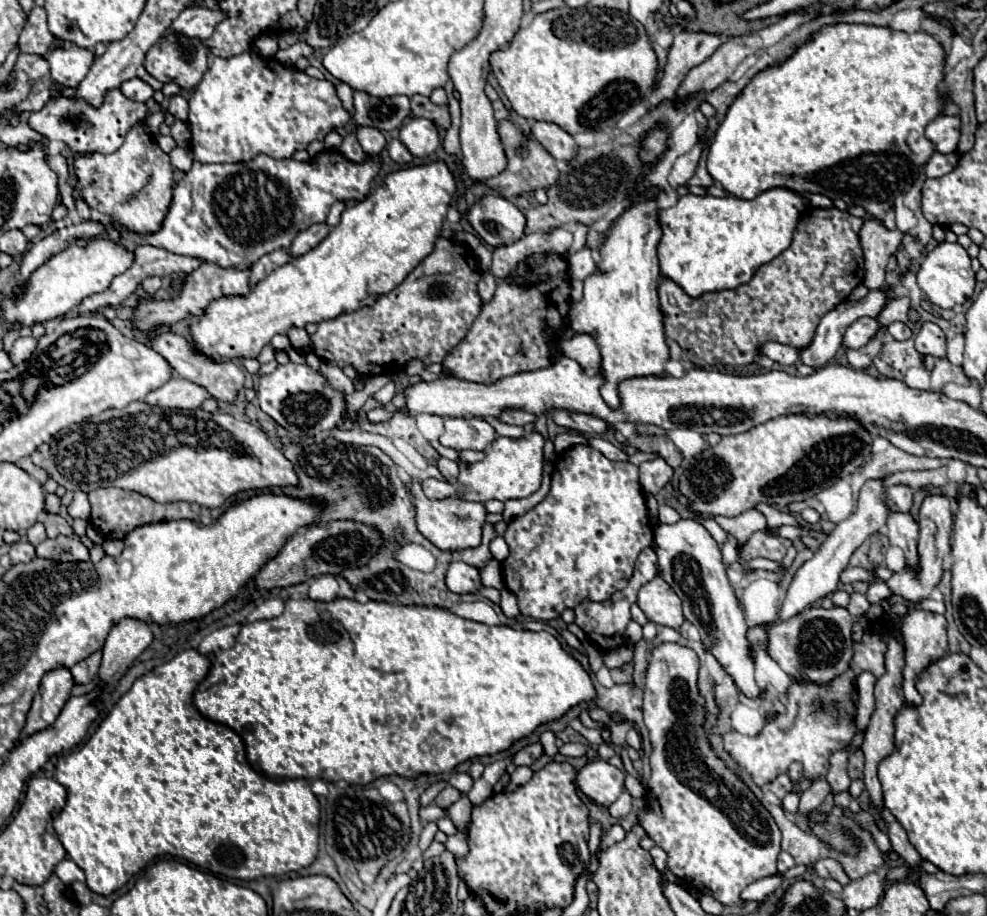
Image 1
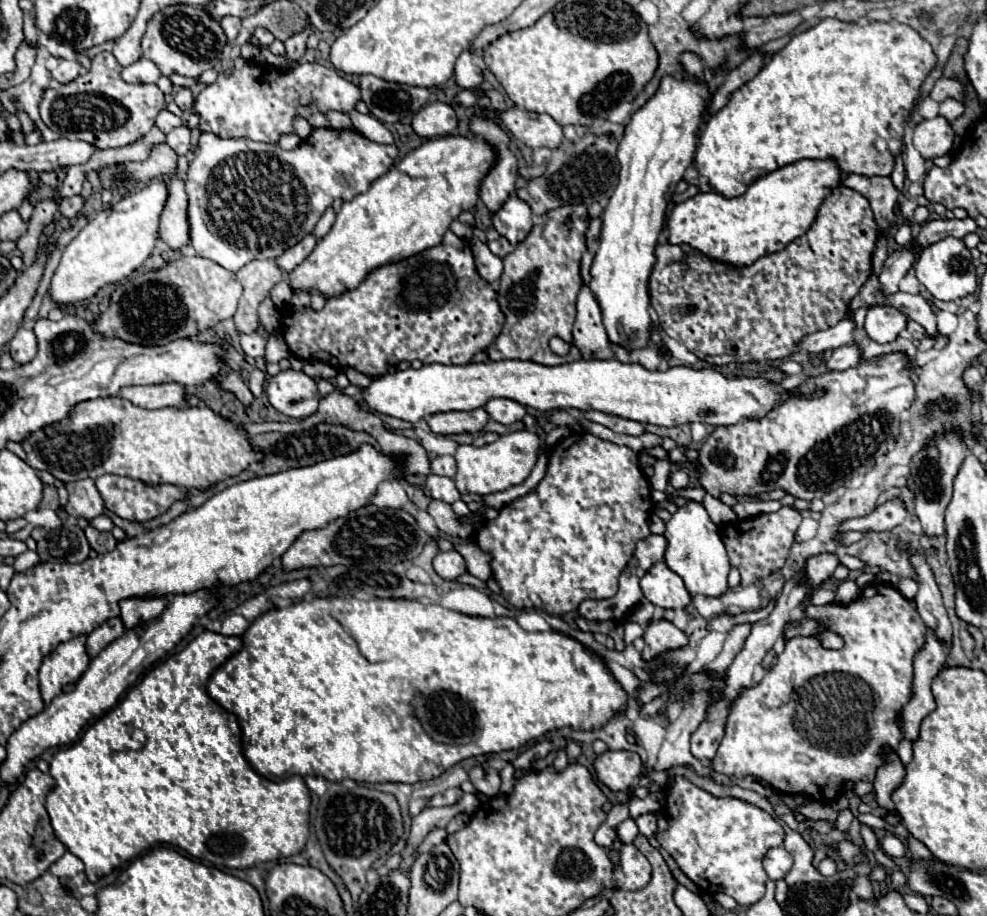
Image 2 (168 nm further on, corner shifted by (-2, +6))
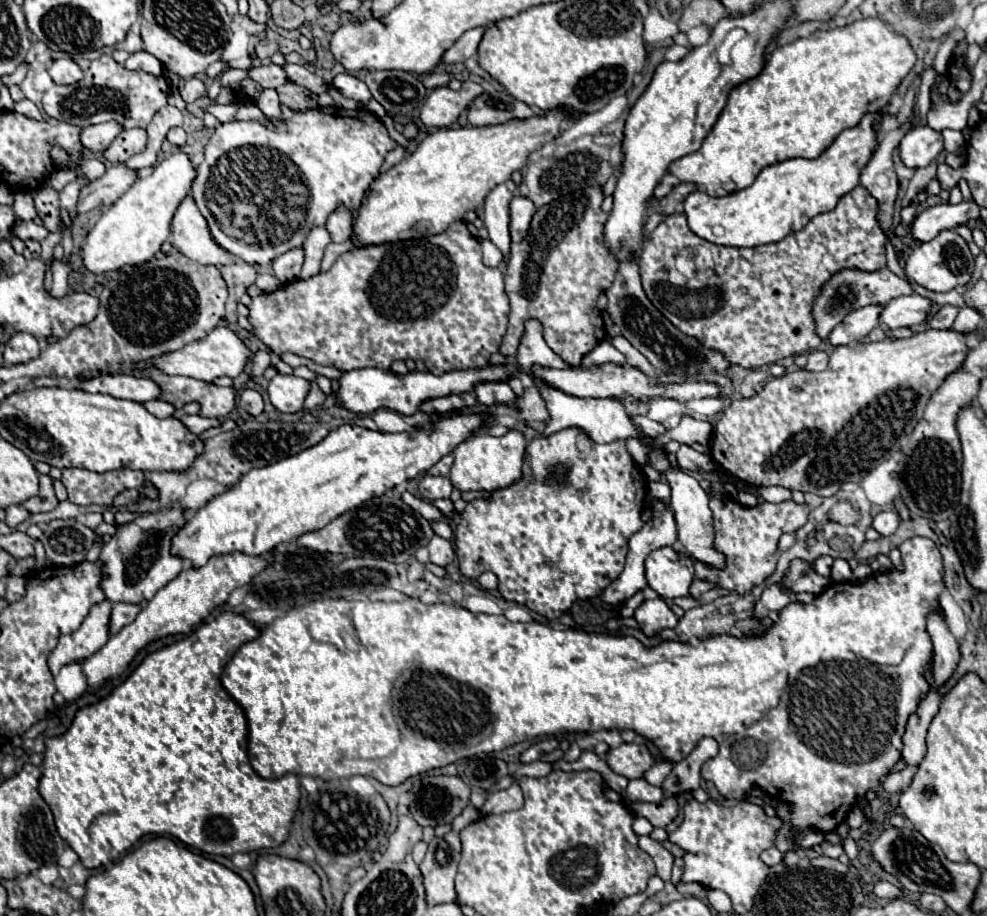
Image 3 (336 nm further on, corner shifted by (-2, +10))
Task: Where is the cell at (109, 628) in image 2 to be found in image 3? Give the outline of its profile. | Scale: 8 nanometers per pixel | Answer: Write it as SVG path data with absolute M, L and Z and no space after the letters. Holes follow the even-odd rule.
M114 603L112 605L112 617L110 617L110 633L116 635L122 627L130 625L136 615L140 613L140 605L136 603Z

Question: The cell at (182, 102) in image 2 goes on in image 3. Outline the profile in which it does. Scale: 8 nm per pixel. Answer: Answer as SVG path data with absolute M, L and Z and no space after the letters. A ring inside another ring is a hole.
M198 77L186 79L180 85L180 93L182 93L182 99L186 103L194 103L196 99L200 99L206 93L206 83L202 79L198 79Z

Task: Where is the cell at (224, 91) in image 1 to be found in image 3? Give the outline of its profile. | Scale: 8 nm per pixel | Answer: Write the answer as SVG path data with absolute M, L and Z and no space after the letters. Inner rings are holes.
M336 75L334 81L332 81L332 85L334 85L342 95L358 101L360 105L366 105L366 103L372 99L370 89L366 87L366 83L360 81L358 77L354 77L354 75Z

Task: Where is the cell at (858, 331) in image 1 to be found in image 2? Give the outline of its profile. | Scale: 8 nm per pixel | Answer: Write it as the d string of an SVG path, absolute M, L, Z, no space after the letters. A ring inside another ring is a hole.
M876 305L876 307L868 309L866 321L864 321L864 331L876 343L890 343L906 327L906 319L908 317L894 307L878 307Z

